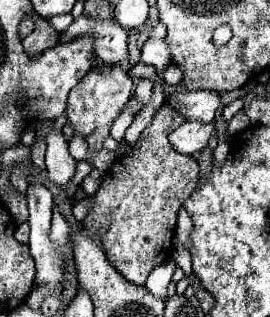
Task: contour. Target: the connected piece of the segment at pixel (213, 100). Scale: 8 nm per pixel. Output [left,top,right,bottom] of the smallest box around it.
[167,91,221,121]

